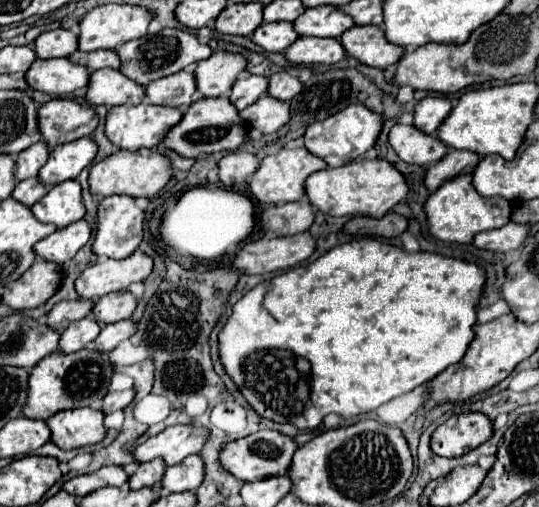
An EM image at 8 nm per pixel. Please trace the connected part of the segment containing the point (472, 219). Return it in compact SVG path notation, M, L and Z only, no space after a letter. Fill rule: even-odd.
M458 175L438 187L426 201L426 215L430 223L430 233L442 241L450 243L472 243L472 239L486 229L498 229L510 221L514 205L502 201L502 197L478 197L474 193L472 175Z

